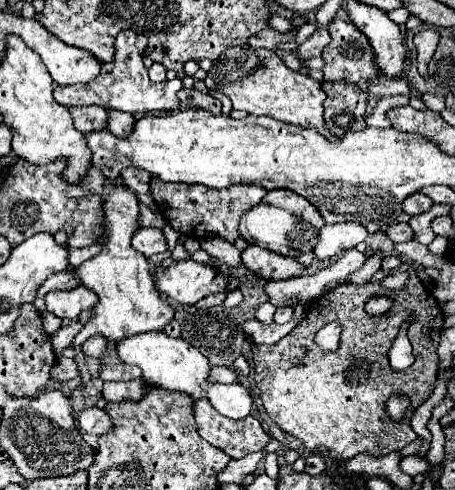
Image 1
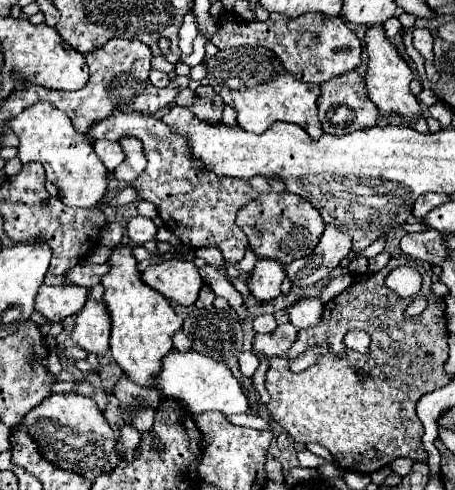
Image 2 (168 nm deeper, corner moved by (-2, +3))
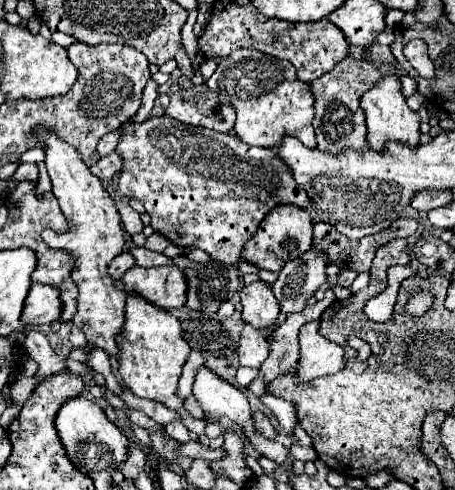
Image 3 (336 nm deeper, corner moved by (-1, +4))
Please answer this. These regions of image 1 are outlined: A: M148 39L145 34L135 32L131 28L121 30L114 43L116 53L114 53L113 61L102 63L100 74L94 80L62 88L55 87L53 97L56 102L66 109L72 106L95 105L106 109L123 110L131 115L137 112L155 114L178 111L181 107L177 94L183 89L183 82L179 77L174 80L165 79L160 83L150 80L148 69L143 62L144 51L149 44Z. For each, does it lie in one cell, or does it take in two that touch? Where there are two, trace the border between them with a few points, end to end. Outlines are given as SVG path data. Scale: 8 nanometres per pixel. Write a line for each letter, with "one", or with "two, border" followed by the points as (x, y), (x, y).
A: one

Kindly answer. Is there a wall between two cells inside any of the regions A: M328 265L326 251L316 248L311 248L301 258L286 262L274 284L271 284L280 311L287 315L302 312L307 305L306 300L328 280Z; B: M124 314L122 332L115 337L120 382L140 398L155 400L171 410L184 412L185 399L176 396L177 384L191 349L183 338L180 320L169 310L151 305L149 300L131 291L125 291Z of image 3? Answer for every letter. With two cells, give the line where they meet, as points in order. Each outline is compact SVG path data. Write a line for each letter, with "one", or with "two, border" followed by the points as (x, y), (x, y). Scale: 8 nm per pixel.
A: one
B: one

